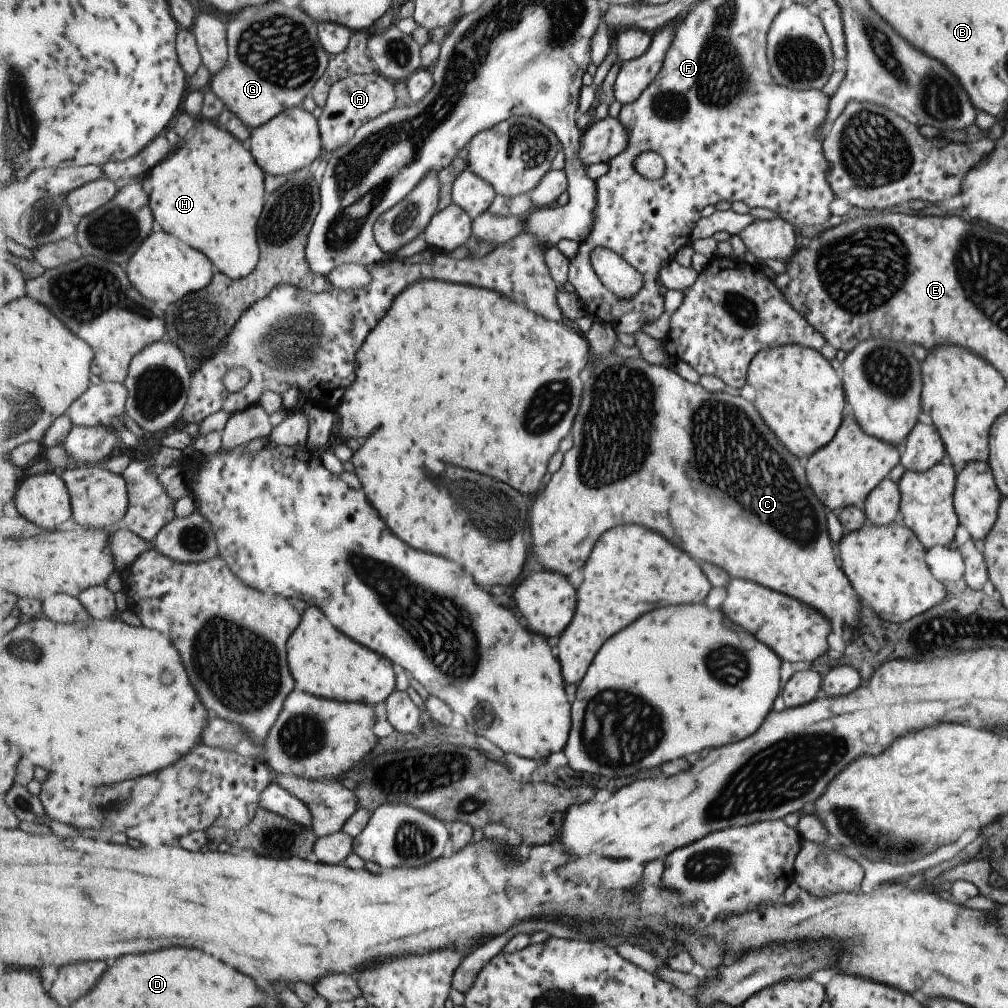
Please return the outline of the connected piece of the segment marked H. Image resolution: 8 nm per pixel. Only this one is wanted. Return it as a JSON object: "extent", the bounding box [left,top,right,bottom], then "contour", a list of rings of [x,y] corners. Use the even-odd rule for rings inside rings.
{"extent":[149,119,265,280],"contour":[[[198,119],[197,128],[185,144],[172,156],[162,160],[149,172],[150,207],[154,217],[167,232],[179,236],[182,241],[193,245],[211,256],[213,264],[233,280],[249,276],[258,266],[262,250],[259,248],[257,224],[265,204],[265,176],[253,153],[238,137],[213,121]]]}

